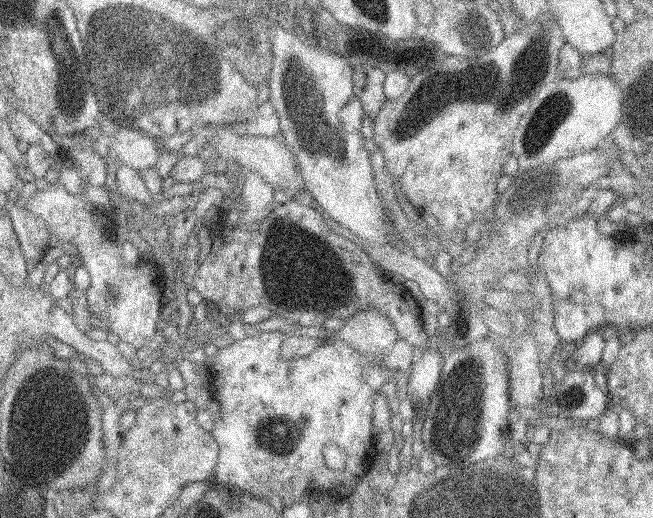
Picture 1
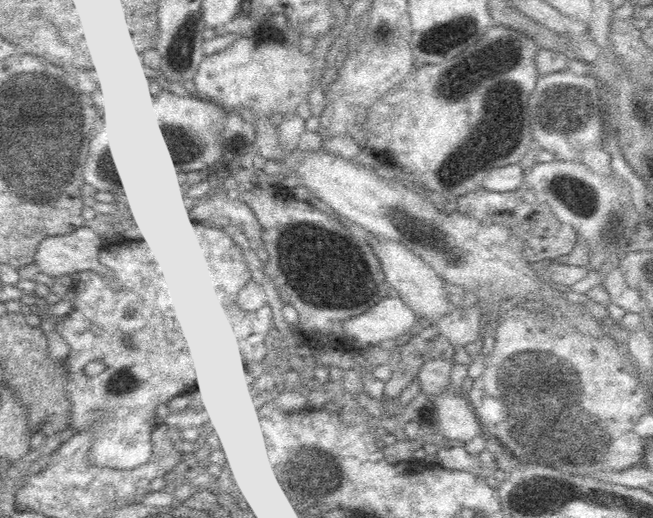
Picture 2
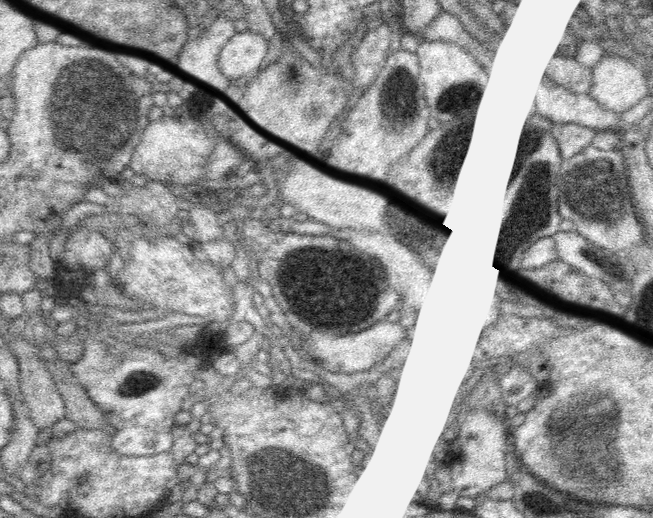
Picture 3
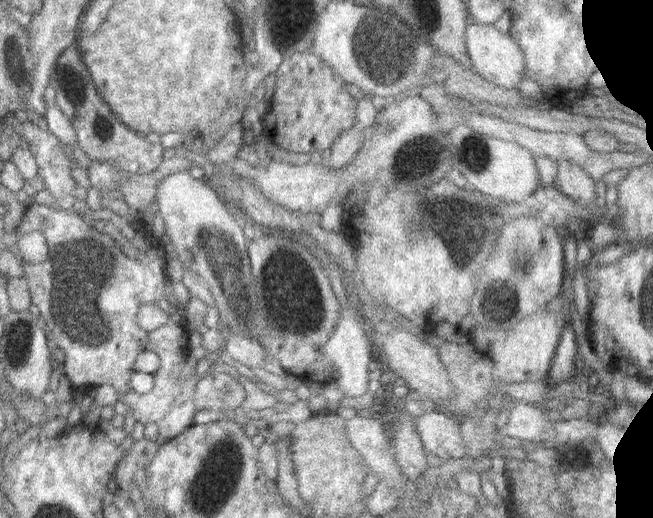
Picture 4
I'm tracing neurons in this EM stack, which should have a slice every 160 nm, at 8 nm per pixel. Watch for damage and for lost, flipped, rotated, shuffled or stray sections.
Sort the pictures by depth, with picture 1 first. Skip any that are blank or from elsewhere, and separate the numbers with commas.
1, 2, 3, 4

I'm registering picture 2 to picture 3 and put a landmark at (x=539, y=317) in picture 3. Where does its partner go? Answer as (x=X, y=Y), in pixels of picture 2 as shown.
(x=468, y=285)

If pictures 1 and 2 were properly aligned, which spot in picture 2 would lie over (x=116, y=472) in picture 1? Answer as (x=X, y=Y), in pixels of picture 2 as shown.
(x=102, y=494)

